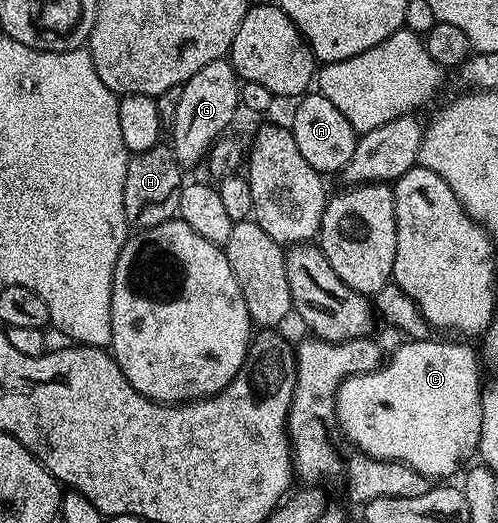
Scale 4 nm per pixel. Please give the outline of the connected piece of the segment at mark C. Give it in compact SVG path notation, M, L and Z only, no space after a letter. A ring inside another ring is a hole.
M435 337L404 341L393 355L391 352L387 356L383 365L340 384L334 419L340 422L345 437L356 446L353 448L357 452L371 459L404 463L432 481L443 480L440 479L443 475L452 475L456 470L459 472L469 462L467 459L477 454L482 437L481 360L477 348L475 351L464 344L467 342L456 342L460 343L439 343Z

